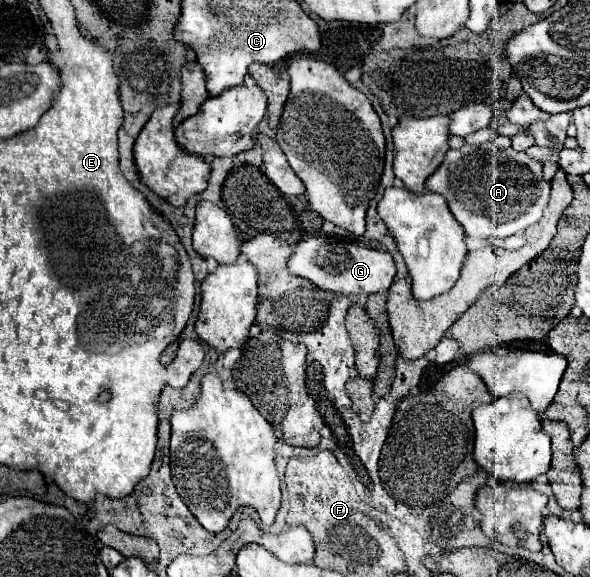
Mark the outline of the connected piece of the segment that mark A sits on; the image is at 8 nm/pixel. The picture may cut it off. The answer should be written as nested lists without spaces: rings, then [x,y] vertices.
[[[494,143],[484,145],[462,145],[456,151],[448,151],[442,165],[434,171],[434,175],[426,181],[426,189],[432,193],[440,193],[456,221],[464,227],[468,237],[478,239],[494,239],[494,237],[508,237],[514,233],[522,233],[526,227],[536,223],[548,205],[550,183],[542,177],[542,163],[530,159],[526,153],[518,153],[512,147],[496,149]]]

